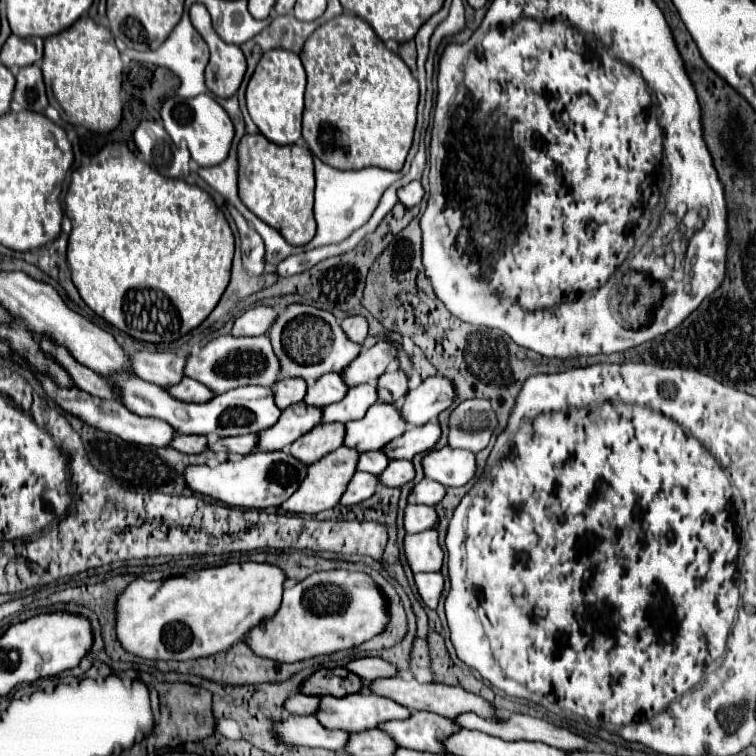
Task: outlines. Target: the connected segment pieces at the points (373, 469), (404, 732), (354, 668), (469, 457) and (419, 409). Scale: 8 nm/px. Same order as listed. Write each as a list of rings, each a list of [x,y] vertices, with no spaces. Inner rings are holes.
[[[365,451],[359,455],[357,461],[357,471],[367,471],[373,475],[379,475],[387,467],[389,459],[385,457],[383,451]]]
[[[413,711],[407,719],[401,721],[385,721],[379,725],[379,729],[393,737],[399,747],[429,753],[441,753],[441,741],[447,735],[459,731],[451,719],[427,711]]]
[[[379,657],[353,659],[353,661],[349,661],[345,667],[347,667],[351,673],[359,675],[361,681],[365,681],[365,683],[367,683],[367,681],[373,681],[373,679],[379,679],[379,677],[393,677],[393,675],[397,673],[397,669],[395,669],[391,663],[387,663],[387,661],[379,659]]]
[[[463,449],[429,451],[421,463],[425,477],[445,487],[461,487],[475,475],[475,455]]]
[[[435,375],[425,379],[417,389],[409,389],[399,411],[407,425],[425,425],[445,411],[453,403],[453,397],[453,385],[445,377]]]

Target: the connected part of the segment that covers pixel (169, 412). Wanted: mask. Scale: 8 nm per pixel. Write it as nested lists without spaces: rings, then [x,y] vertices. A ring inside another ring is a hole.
[[[113,373],[113,377],[107,377],[113,389],[117,391],[117,399],[121,405],[125,405],[131,413],[137,413],[141,417],[155,417],[165,423],[169,423],[177,433],[197,433],[197,435],[217,435],[217,437],[231,437],[231,435],[247,435],[247,433],[259,433],[261,429],[267,429],[277,423],[277,417],[281,415],[281,409],[273,403],[273,389],[269,387],[237,387],[233,391],[227,391],[223,395],[213,397],[207,403],[185,403],[179,399],[173,399],[163,387],[141,381],[135,375]]]

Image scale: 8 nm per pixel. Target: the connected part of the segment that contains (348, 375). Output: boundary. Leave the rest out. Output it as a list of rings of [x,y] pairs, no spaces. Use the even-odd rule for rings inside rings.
[[[379,341],[369,349],[363,349],[343,371],[341,377],[347,387],[363,385],[363,383],[377,383],[381,373],[395,361],[397,349],[389,341]]]

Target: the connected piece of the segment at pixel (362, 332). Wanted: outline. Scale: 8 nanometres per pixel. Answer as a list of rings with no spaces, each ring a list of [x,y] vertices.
[[[359,315],[343,319],[343,321],[341,321],[341,329],[345,331],[345,335],[347,335],[353,343],[359,343],[359,345],[361,345],[361,343],[365,341],[365,337],[367,337],[367,321],[365,321],[365,317],[359,317]]]

